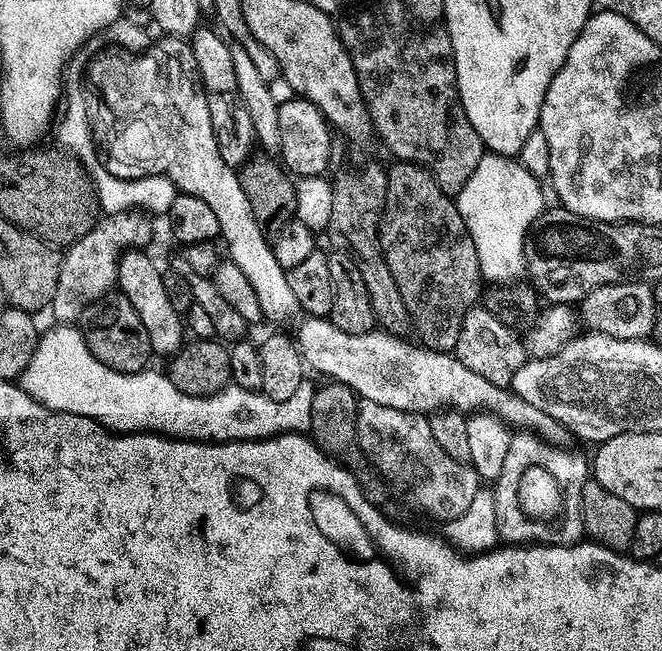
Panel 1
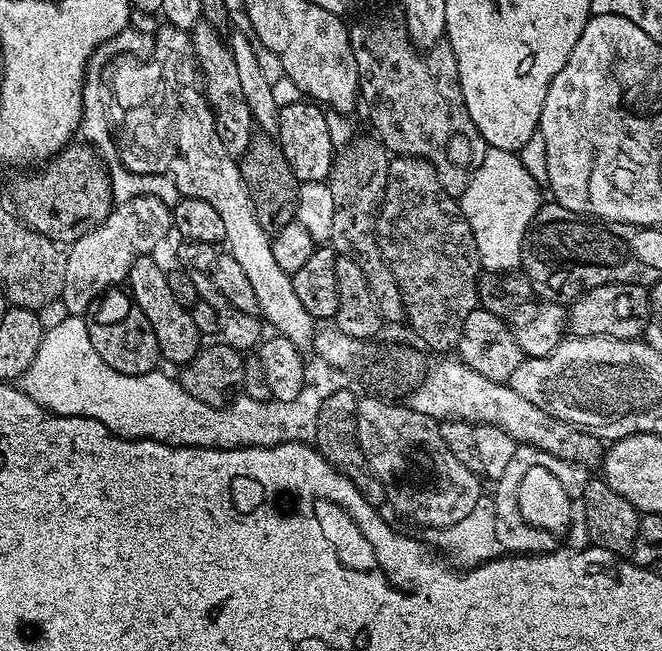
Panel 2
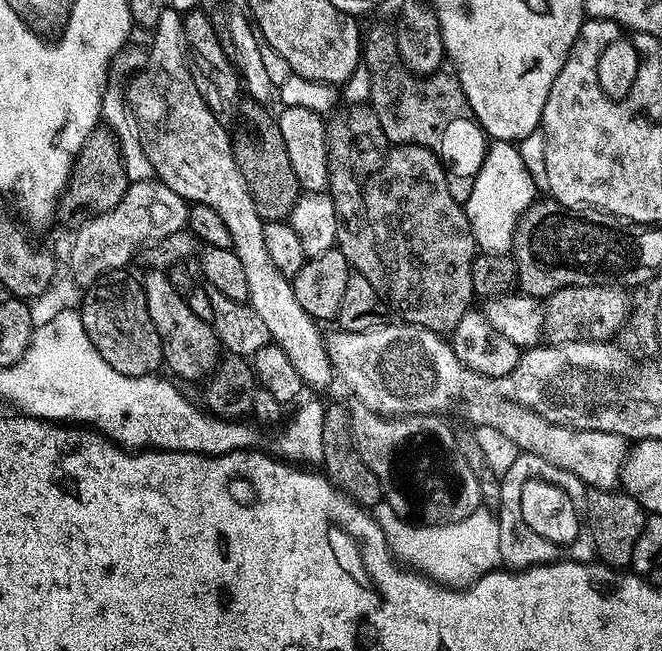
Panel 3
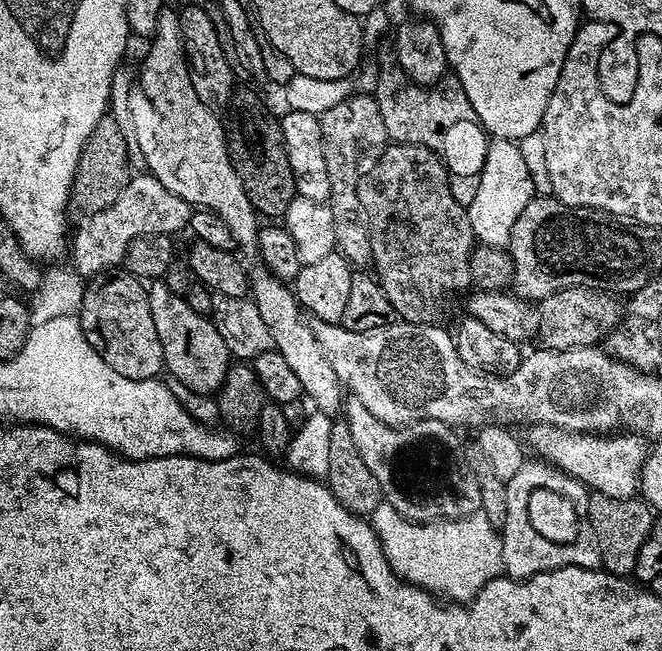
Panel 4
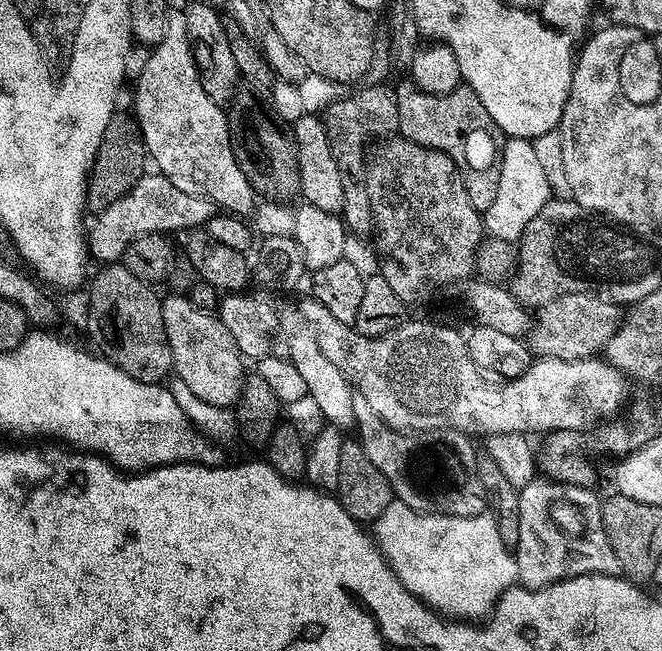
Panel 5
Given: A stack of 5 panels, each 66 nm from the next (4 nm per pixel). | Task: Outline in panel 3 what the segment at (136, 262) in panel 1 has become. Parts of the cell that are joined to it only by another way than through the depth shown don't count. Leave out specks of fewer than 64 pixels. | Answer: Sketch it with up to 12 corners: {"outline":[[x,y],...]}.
{"outline":[[142,276],[150,322],[173,377],[201,380],[218,363],[216,330],[170,286]]}

